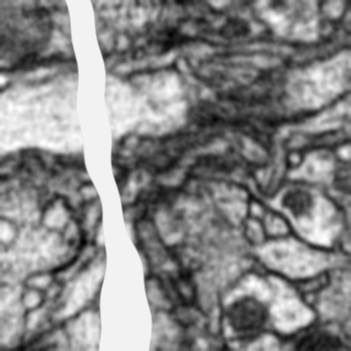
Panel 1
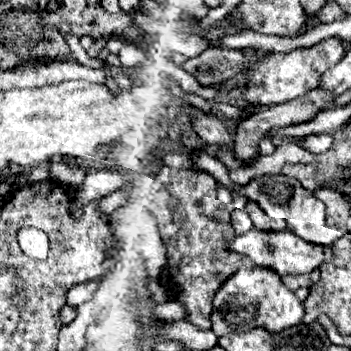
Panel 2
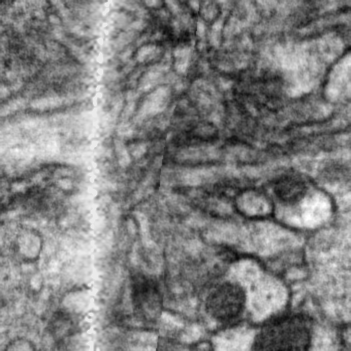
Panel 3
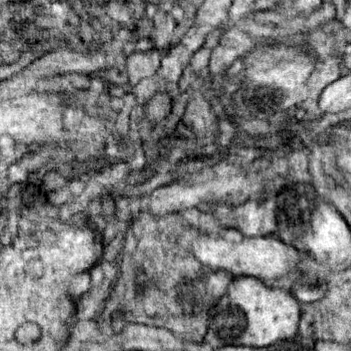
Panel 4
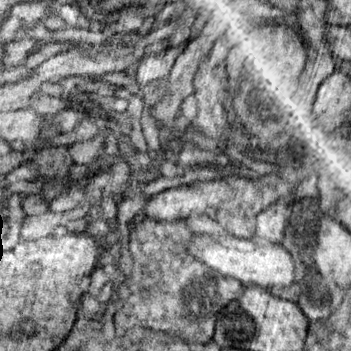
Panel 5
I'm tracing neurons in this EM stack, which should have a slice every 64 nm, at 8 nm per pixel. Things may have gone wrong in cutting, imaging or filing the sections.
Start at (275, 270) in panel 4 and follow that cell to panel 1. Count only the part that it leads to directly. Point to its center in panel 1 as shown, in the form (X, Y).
(294, 259)

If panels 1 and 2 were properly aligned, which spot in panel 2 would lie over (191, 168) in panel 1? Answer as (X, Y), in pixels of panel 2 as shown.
(166, 156)

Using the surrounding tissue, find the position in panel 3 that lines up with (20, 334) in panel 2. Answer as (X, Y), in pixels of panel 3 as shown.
(1, 338)

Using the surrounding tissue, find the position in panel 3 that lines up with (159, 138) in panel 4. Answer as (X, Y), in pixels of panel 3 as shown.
(148, 136)

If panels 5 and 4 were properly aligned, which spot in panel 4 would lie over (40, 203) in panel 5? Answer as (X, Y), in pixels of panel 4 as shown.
(40, 193)

